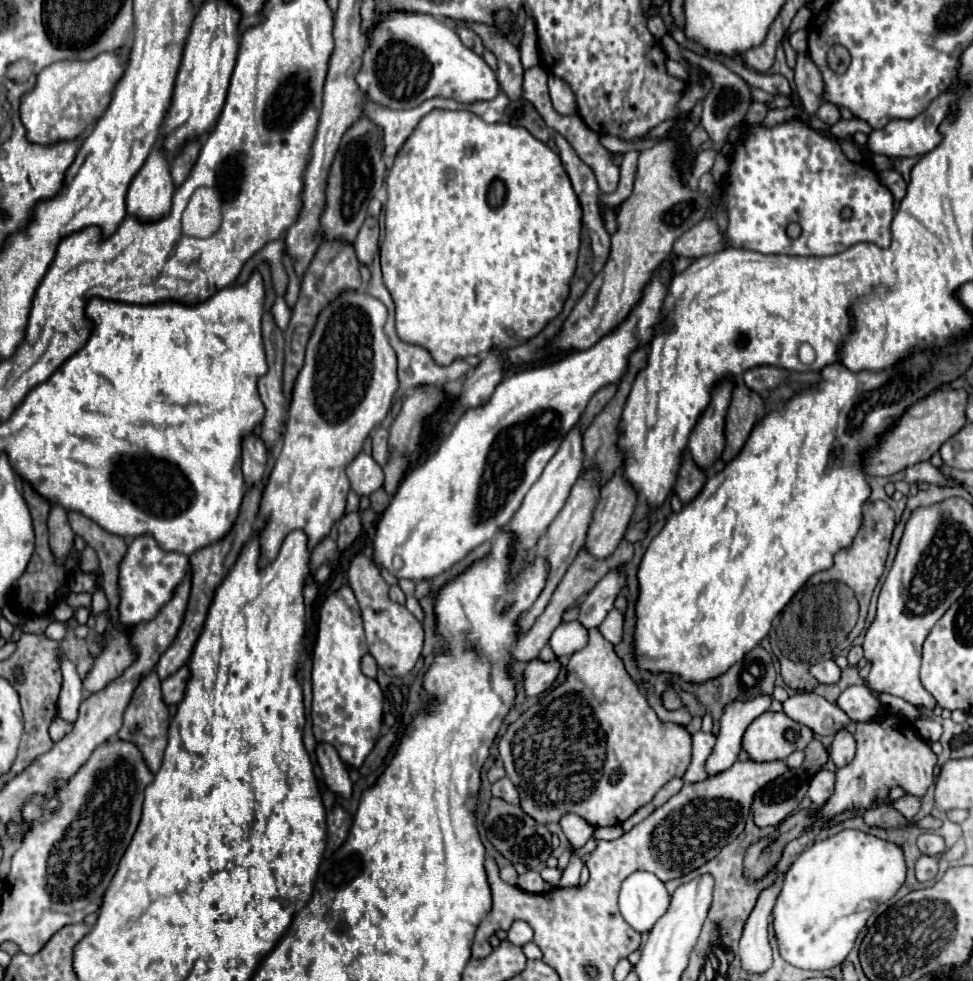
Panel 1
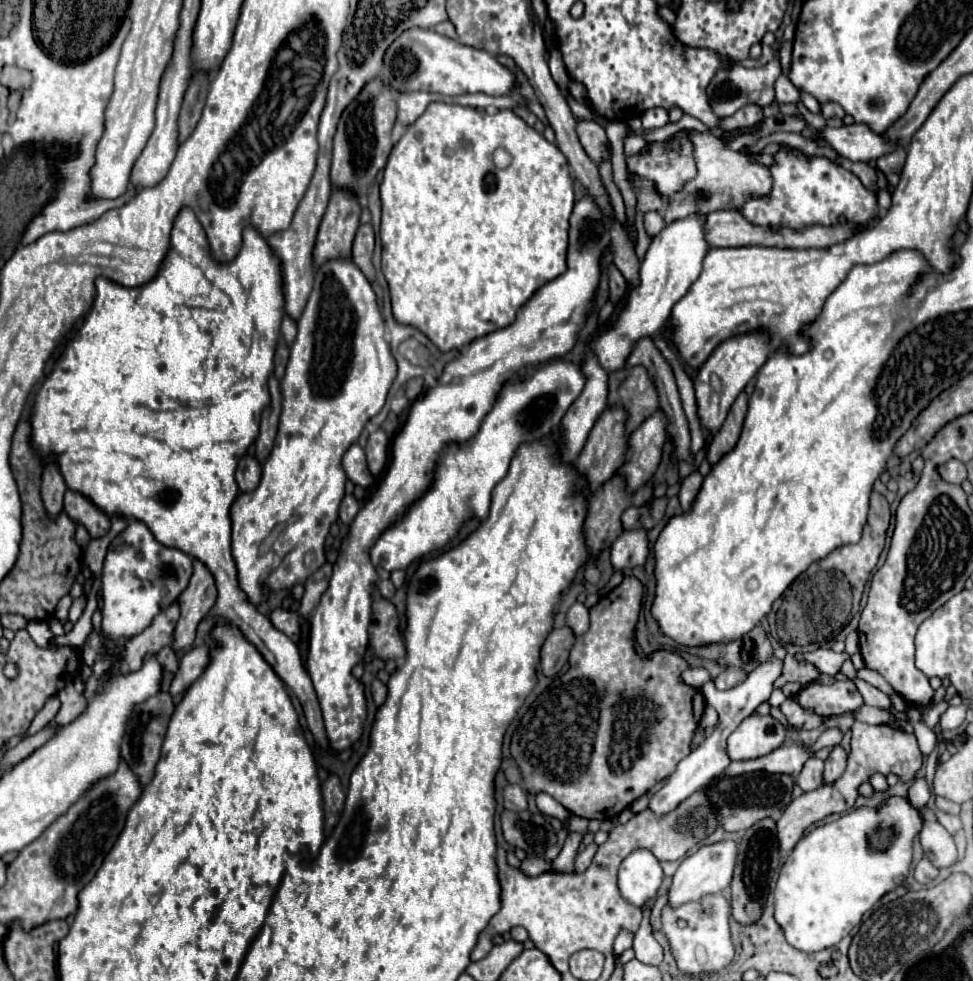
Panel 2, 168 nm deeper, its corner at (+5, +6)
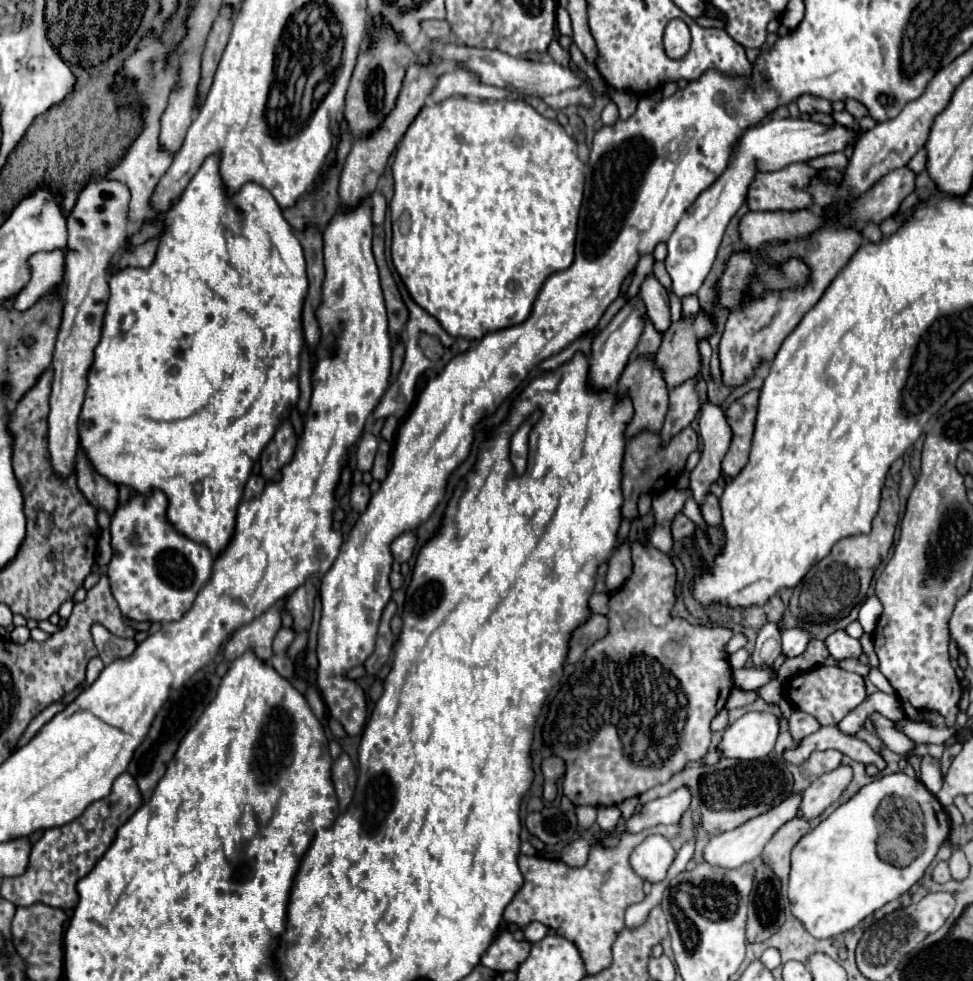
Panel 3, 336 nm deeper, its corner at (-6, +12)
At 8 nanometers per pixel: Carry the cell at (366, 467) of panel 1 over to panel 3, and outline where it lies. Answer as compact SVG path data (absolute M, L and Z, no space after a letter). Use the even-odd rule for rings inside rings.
M364 432L358 442L358 448L356 448L356 466L360 472L372 470L376 448L378 448L378 438L370 432Z

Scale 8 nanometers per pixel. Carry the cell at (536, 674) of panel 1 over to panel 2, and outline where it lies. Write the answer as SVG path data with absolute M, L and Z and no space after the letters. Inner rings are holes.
M569 628L553 630L545 638L541 646L541 662L539 662L543 676L555 676L565 666L573 642L575 642L575 636Z

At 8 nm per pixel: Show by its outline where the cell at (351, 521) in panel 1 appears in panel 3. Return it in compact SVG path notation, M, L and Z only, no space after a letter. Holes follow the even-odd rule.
M356 484L350 492L350 504L356 512L364 512L364 508L368 506L370 500L370 488L366 484Z

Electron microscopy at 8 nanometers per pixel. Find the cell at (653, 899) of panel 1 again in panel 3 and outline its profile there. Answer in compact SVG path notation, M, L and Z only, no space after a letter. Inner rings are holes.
M652 834L652 836L646 836L644 842L632 852L630 864L640 878L648 882L660 882L666 878L666 872L674 856L676 852L670 840L660 834Z

